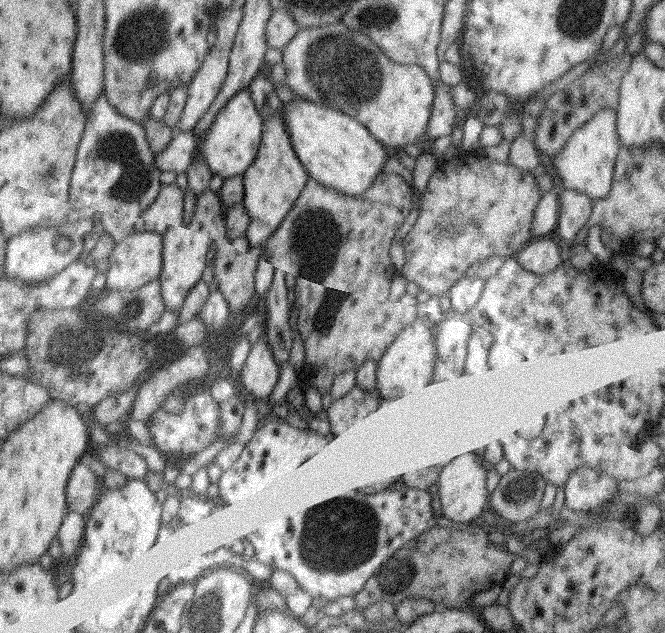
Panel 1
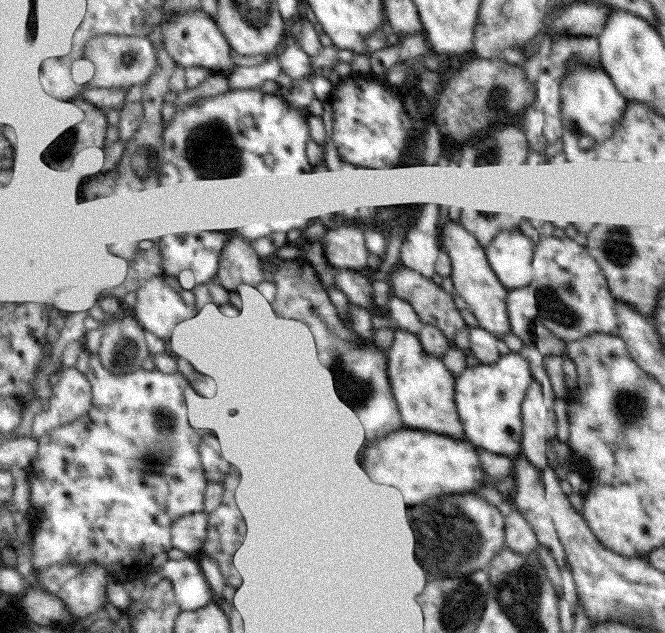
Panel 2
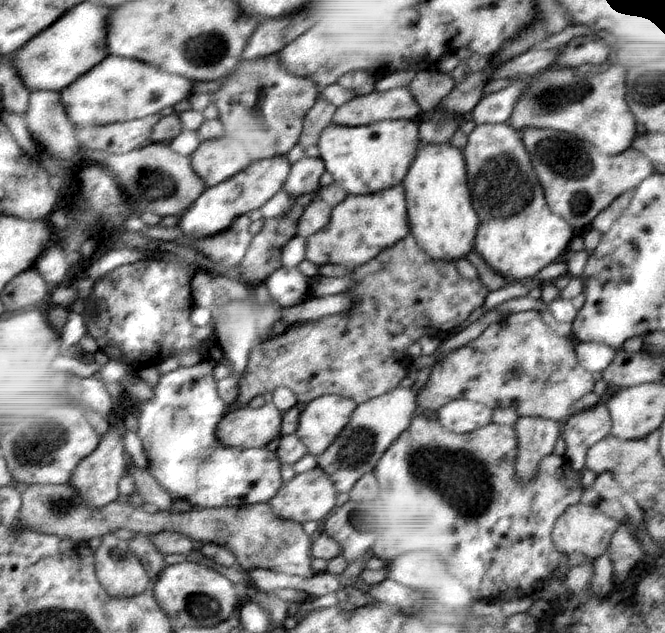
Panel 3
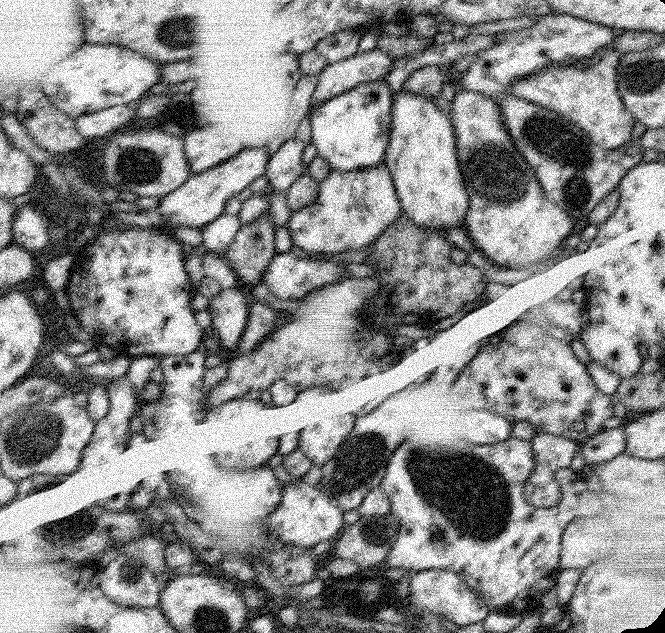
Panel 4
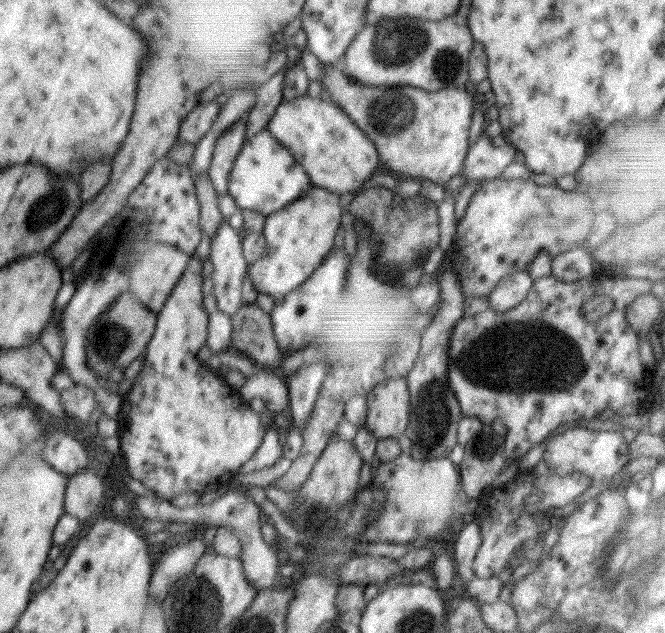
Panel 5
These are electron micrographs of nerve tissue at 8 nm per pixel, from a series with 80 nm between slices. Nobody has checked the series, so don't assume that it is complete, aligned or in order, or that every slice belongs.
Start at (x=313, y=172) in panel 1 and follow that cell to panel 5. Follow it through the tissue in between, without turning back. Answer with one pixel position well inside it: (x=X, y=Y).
(x=336, y=154)

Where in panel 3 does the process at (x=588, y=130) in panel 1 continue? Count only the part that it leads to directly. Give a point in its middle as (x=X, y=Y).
(x=637, y=411)

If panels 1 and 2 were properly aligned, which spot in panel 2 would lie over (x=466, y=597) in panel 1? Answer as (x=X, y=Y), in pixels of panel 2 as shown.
(x=84, y=194)

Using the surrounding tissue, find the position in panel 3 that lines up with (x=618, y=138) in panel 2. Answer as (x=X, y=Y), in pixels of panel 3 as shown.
(x=157, y=51)

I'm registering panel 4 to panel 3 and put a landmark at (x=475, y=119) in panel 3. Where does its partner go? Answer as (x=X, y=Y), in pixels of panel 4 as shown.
(x=455, y=83)

